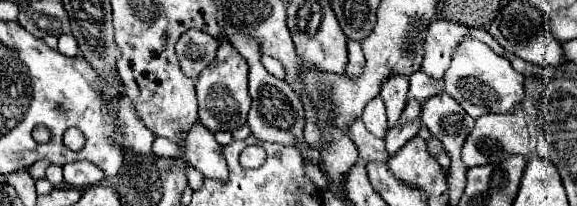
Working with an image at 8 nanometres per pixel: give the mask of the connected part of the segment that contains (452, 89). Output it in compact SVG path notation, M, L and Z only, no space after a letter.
M466 38L452 58L452 66L446 72L446 92L472 116L480 118L486 112L508 114L524 98L524 76L518 74L510 62L494 54L486 44Z

